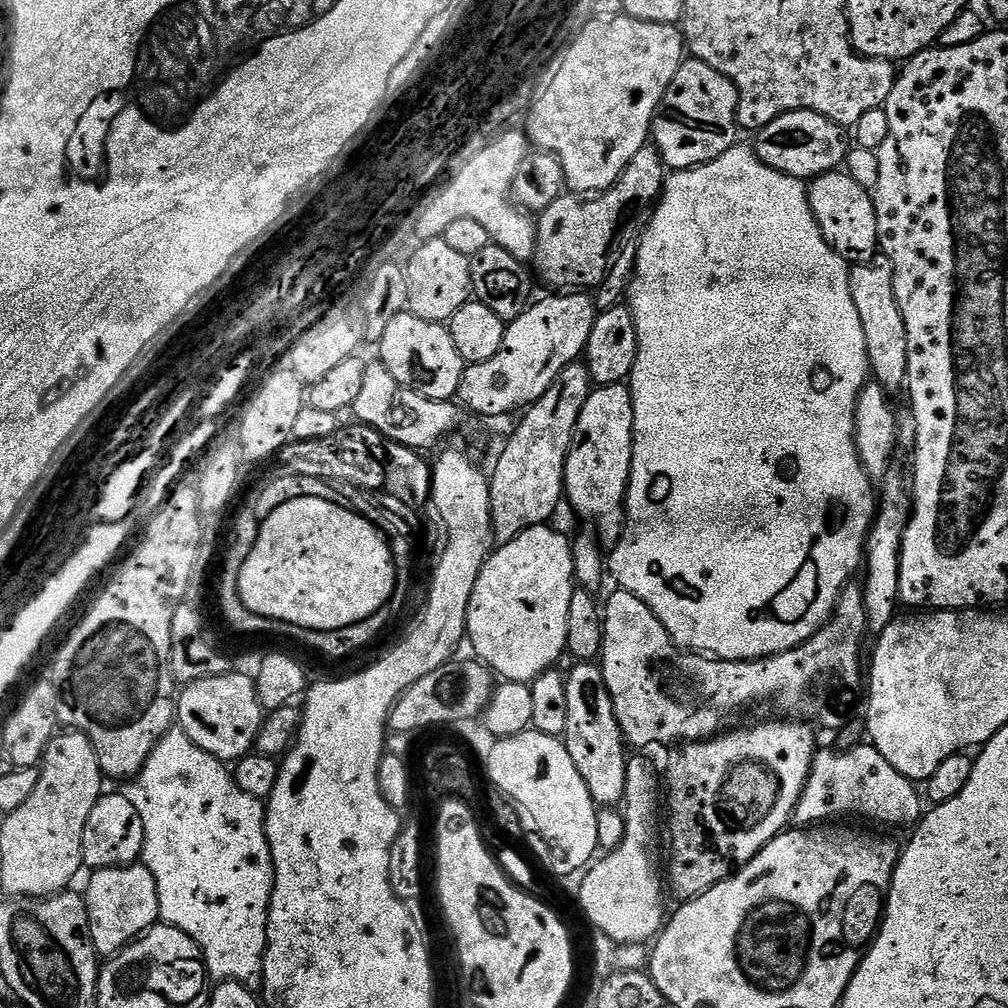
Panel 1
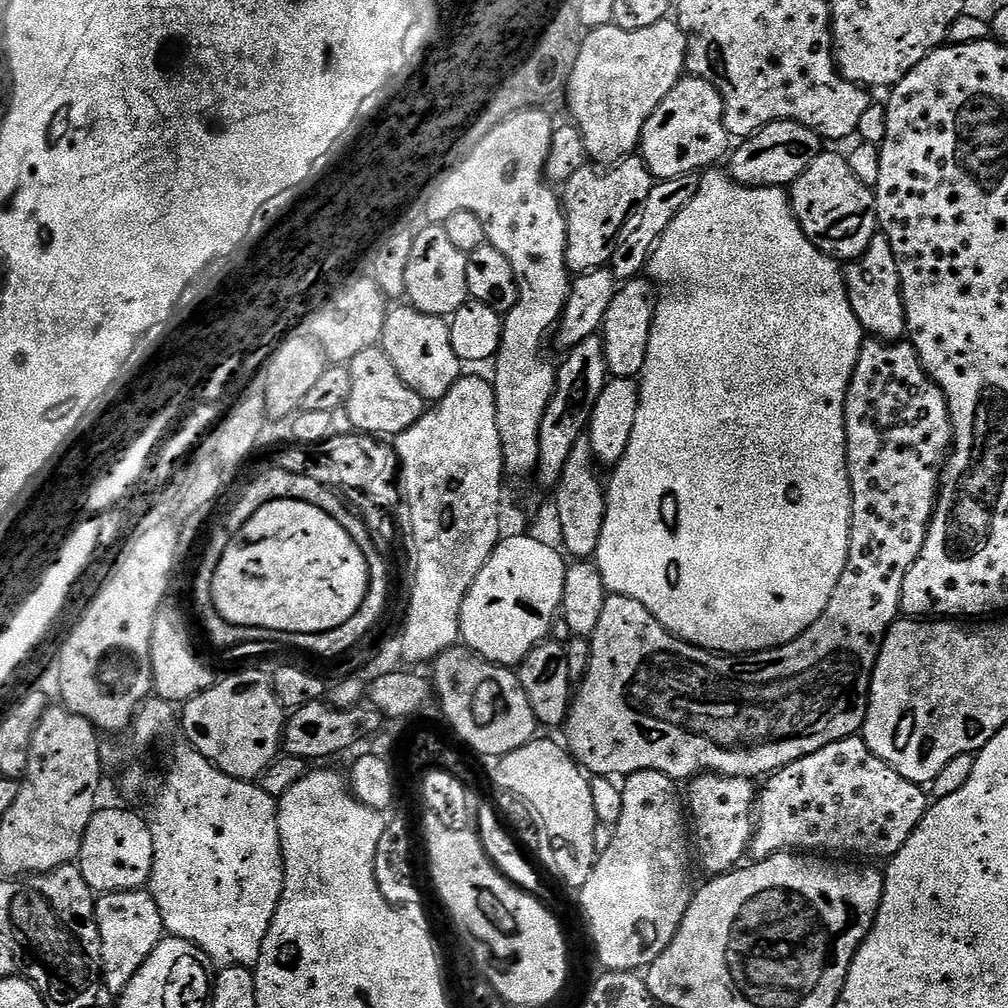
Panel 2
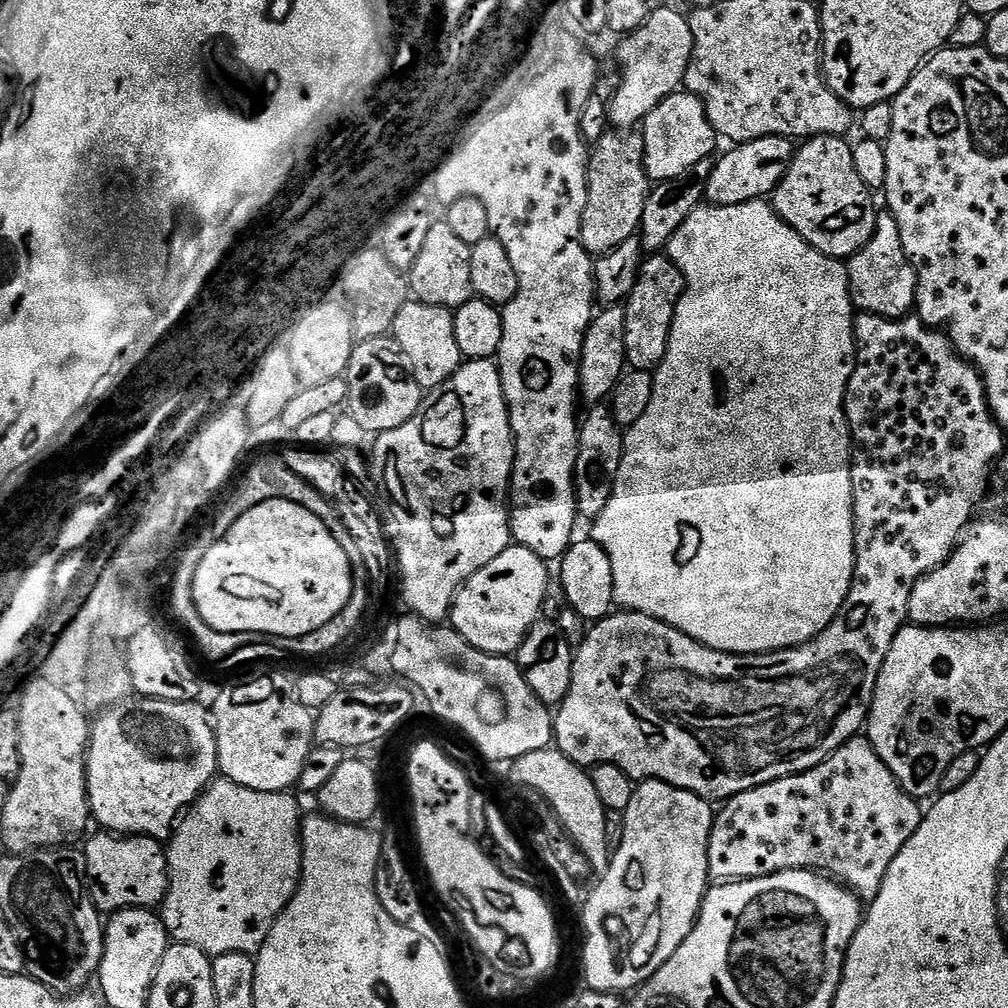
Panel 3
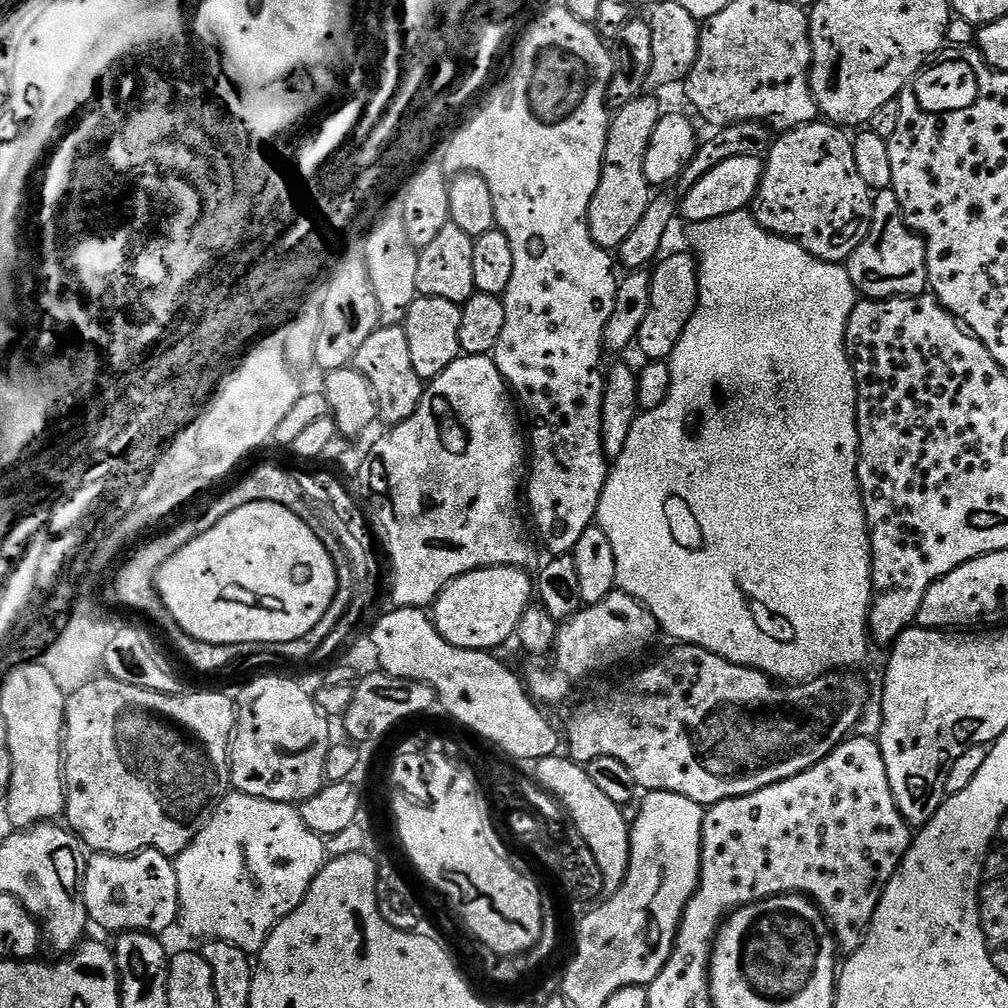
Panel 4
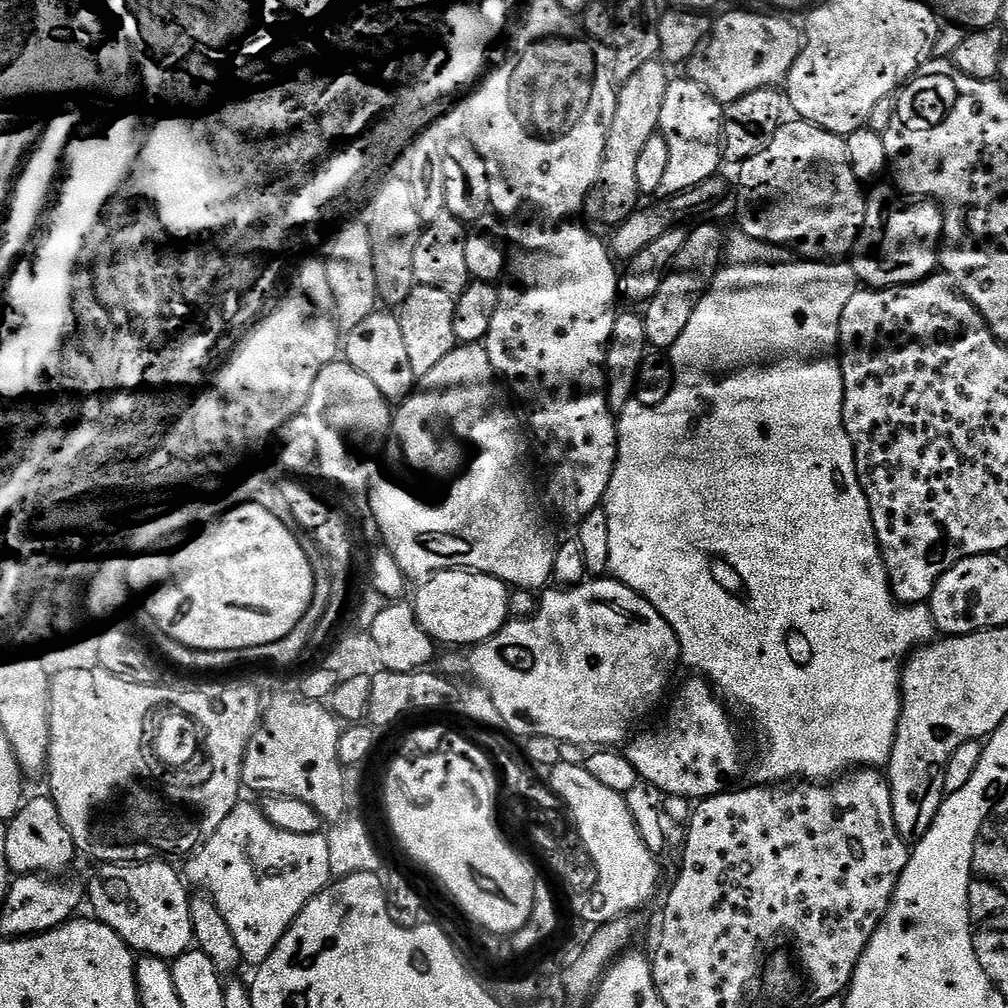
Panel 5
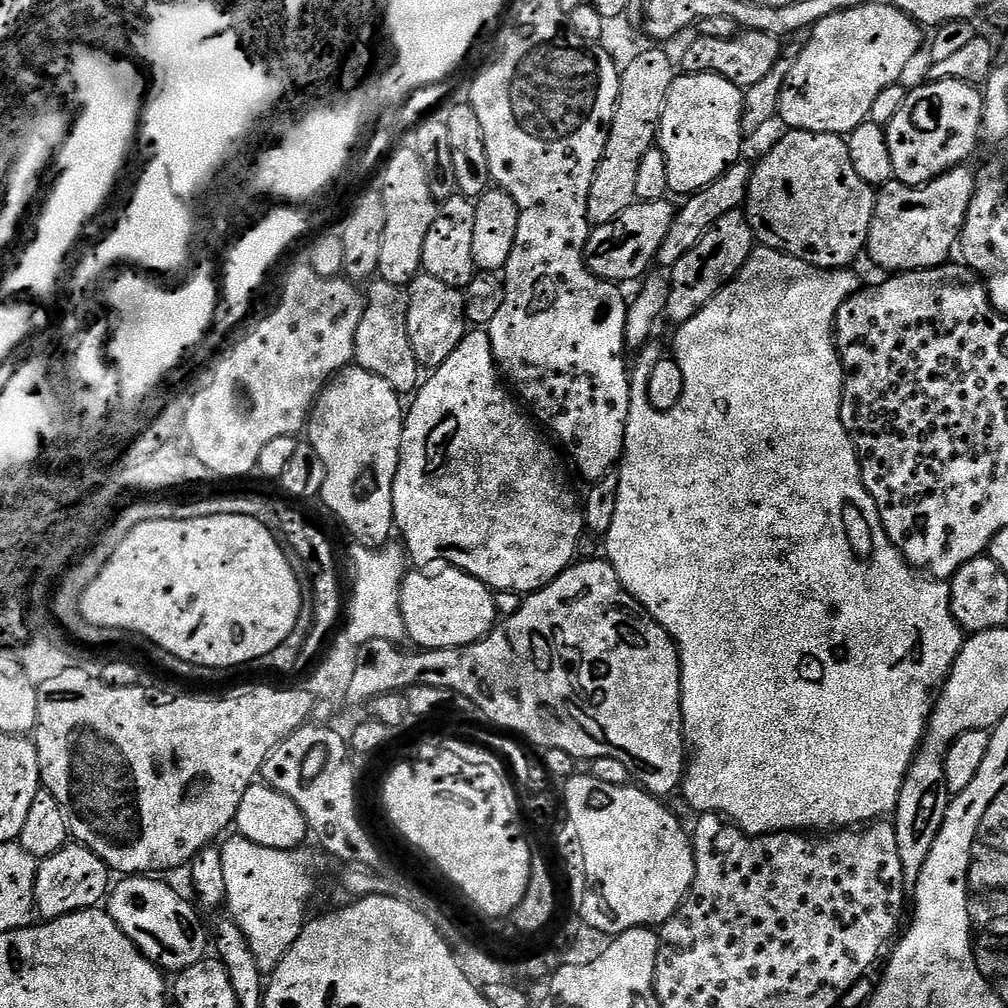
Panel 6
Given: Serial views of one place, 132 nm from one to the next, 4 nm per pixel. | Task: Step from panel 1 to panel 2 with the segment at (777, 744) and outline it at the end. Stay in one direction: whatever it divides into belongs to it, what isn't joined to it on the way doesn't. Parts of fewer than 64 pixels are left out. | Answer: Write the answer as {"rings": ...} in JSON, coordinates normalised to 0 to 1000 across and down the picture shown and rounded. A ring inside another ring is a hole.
{"rings":[[[695,768],[682,775],[683,794],[681,790],[681,806],[685,811],[685,837],[690,840],[694,848],[694,857],[702,867],[717,867],[725,865],[735,856],[734,853],[743,844],[748,820],[748,799],[752,789],[751,783],[746,783],[747,775],[741,770],[712,770]]]}

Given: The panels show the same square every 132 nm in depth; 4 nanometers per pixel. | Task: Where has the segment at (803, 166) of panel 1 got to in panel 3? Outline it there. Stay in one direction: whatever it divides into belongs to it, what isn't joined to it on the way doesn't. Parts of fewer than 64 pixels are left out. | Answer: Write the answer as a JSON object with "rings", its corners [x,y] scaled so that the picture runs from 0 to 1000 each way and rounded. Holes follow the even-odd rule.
{"rings":[[[757,135],[723,148],[714,160],[706,163],[706,172],[698,189],[701,201],[732,204],[736,200],[765,195],[774,178],[786,164],[788,154],[787,140],[781,135]]]}

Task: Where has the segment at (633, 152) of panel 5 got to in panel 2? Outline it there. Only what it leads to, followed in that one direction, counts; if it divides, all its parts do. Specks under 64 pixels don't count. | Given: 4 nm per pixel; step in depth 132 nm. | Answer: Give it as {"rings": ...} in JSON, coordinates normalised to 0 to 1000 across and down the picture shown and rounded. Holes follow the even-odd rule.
{"rings":[[[628,153],[606,164],[602,169],[580,165],[577,169],[573,169],[573,173],[569,173],[569,177],[565,177],[558,184],[558,205],[563,233],[562,260],[564,271],[590,270],[592,266],[606,263],[609,248],[613,248],[613,240],[617,240],[617,236],[621,236],[621,232],[625,232],[625,228],[631,223],[631,218],[635,215],[635,205],[639,203],[641,196],[645,196],[648,182],[646,169],[639,164],[634,154]]]}

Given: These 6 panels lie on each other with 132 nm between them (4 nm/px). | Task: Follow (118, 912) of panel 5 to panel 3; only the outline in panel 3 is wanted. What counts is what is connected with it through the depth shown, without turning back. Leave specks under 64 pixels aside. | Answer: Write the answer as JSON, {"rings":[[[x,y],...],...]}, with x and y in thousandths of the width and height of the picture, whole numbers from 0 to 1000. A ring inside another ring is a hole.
{"rings":[[[102,823],[96,824],[96,829],[87,833],[87,838],[81,841],[85,851],[87,864],[87,888],[90,889],[95,902],[101,907],[120,905],[126,901],[158,902],[162,898],[163,890],[167,888],[167,850],[165,841],[160,834],[150,833],[147,829],[120,829]]]}

